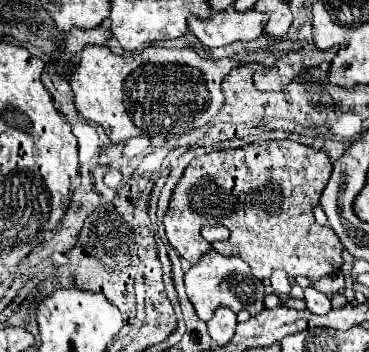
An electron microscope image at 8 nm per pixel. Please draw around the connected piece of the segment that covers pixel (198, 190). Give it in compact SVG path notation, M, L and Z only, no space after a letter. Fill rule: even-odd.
M263 141L227 151L211 151L207 155L195 157L187 165L183 177L179 179L179 183L171 193L169 209L163 217L167 241L191 265L195 265L207 249L215 249L223 255L235 255L243 259L251 267L253 275L261 281L271 277L275 269L287 271L289 277L303 275L311 281L319 281L321 277L339 271L343 265L341 259L343 245L339 237L331 227L319 225L313 217L313 207L319 203L319 197L327 185L329 175L331 175L329 155L323 149L315 151L313 147L295 141ZM203 225L225 225L231 231L229 241L209 243L207 239L201 237Z

